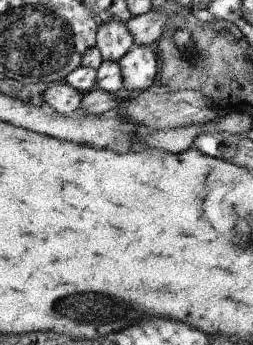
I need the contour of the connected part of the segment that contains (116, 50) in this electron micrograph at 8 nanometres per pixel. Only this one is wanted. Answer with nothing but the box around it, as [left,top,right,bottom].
[96,19,134,62]

